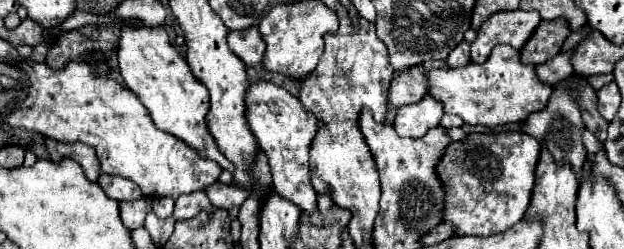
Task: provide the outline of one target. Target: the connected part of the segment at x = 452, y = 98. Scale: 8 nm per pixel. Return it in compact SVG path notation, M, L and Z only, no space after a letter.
M496 45L482 65L470 61L466 67L428 71L428 93L444 105L446 113L460 115L468 125L498 127L510 121L522 121L530 113L542 111L548 105L552 87L540 83L534 69L534 65L520 63L516 49L510 45Z

